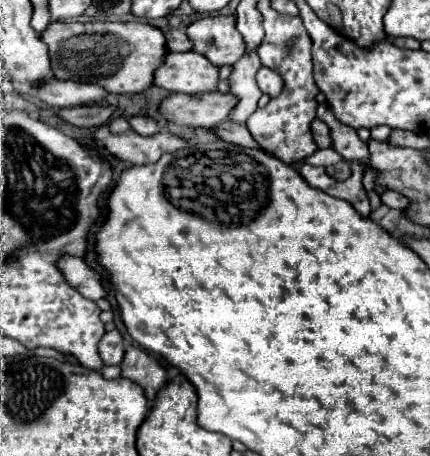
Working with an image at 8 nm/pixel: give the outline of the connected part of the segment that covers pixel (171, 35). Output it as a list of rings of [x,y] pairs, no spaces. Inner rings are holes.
[[[184,29],[168,31],[166,33],[166,45],[168,45],[168,51],[190,51],[192,49],[192,43],[186,37]]]

